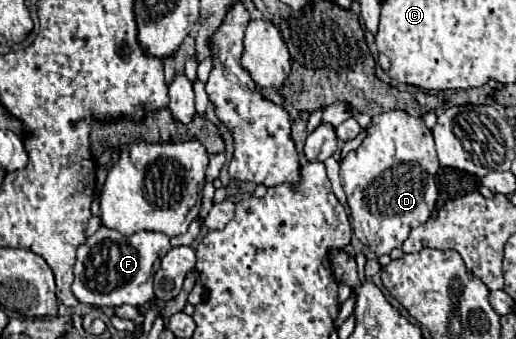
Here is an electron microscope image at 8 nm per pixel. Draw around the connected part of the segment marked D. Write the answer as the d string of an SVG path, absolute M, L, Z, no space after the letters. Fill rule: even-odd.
M401 109L375 115L365 141L355 151L349 151L341 159L341 183L347 195L347 205L351 211L349 217L355 237L363 245L367 245L367 249L373 251L377 257L389 255L391 249L401 247L403 241L409 237L409 231L423 225L429 219L431 211L435 209L437 171L439 171L439 161L433 145L433 135L425 127L421 117L411 117Z

